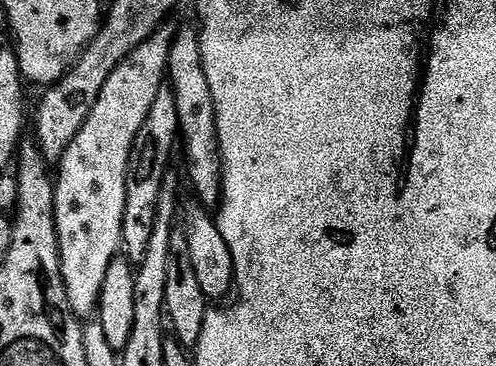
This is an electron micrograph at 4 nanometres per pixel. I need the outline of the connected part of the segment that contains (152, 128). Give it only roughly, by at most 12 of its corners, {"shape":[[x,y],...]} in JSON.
{"shape":[[173,92],[145,116],[125,172],[121,250],[149,248],[157,200],[177,150]]}

